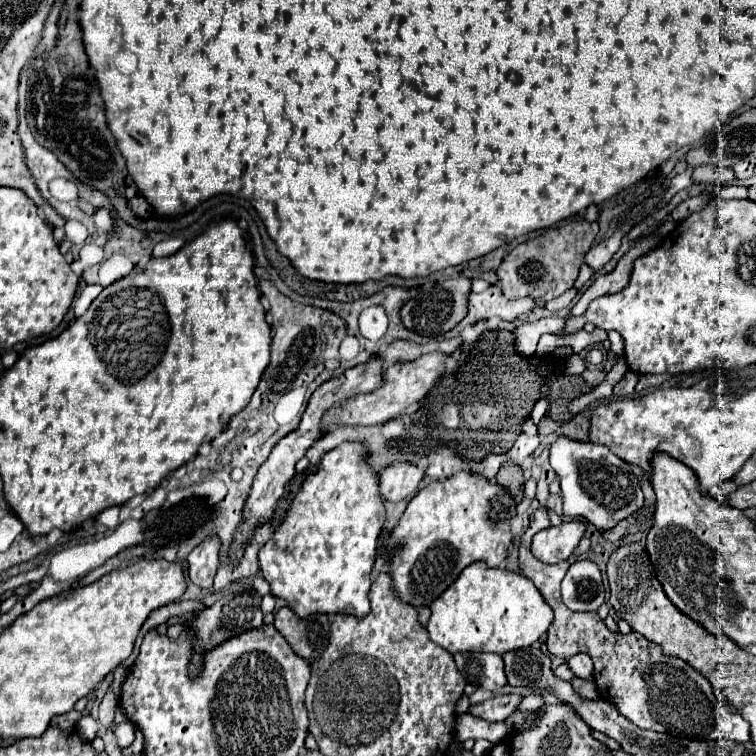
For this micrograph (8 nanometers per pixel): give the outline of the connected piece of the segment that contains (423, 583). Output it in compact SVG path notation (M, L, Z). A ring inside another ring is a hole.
M466 471L426 485L412 497L390 533L392 555L388 563L394 593L416 609L430 607L470 563L484 561L488 567L498 567L512 543L510 519L514 513L516 503L504 487Z

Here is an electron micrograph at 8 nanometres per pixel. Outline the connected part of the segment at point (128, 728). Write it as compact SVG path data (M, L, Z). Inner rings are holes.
M122 723L122 725L114 731L114 735L116 735L118 745L120 745L122 749L130 747L132 741L134 741L134 727L132 727L132 723Z

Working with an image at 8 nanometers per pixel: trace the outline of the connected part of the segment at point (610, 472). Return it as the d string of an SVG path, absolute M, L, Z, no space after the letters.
M558 437L550 445L550 465L560 477L564 505L562 513L572 519L586 519L600 533L614 529L614 525L644 505L638 477L632 473L630 465L614 455L606 445L580 443L568 437Z

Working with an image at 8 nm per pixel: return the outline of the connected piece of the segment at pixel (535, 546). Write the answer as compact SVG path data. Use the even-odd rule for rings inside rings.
M566 521L558 527L548 527L532 537L530 551L542 563L558 563L570 557L578 541L584 537L584 525L580 521Z

